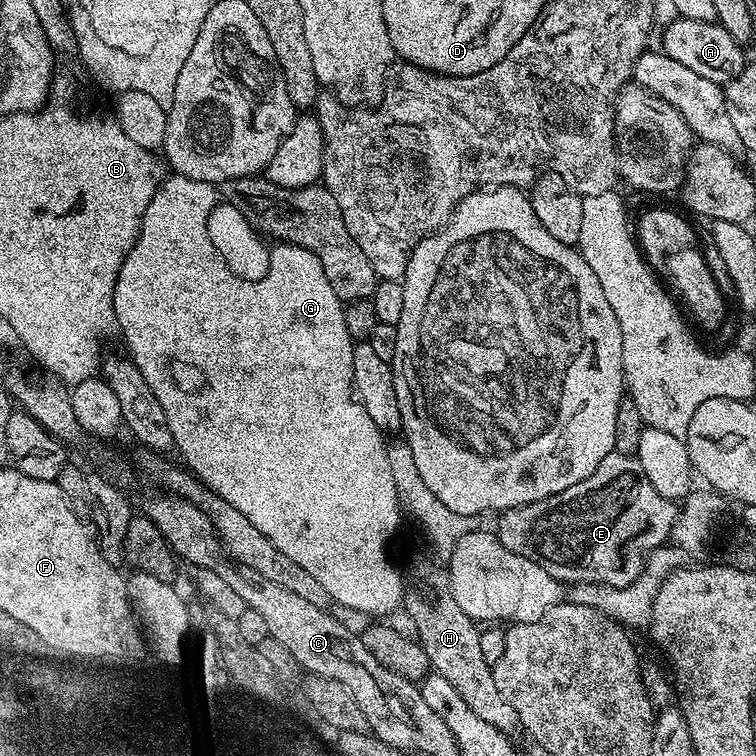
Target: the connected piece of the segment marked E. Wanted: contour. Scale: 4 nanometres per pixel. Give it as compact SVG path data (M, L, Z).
M615 450L602 461L598 466L598 470L594 470L594 474L590 474L590 478L578 482L578 486L567 488L566 498L568 498L568 512L548 512L548 514L544 512L544 520L546 522L550 520L552 524L544 522L544 564L542 570L546 570L554 579L567 582L569 585L592 583L622 588L630 586L642 574L645 557L648 553L669 543L672 527L675 524L678 513L677 505L673 501L662 498L662 494L658 494L658 490L654 490L654 486L650 486L650 478L646 478L646 474L642 470L640 463L636 461L635 456L624 456Z

